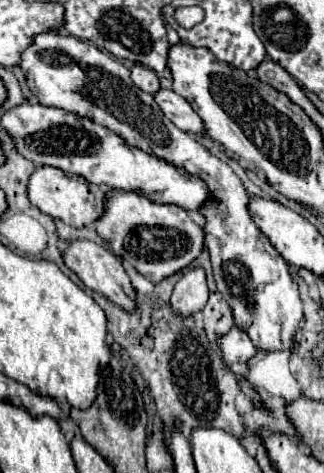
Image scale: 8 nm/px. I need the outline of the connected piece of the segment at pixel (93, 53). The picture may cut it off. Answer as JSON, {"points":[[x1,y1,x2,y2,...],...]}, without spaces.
{"points":[[56,31,34,35,32,43,22,51,20,69,26,75,26,83,32,91,32,95,36,95,36,99,42,105,58,107,58,109,76,113,80,117,88,117,94,123,100,123,100,125,108,127,110,131,118,133,128,145,148,151,150,155,156,155,176,167,182,167,190,175,196,175,208,183,208,189,212,191,212,199,210,199,210,203,206,203,200,209,200,213,206,217,206,225,204,225,206,247,210,251,218,291,230,305,236,325,248,333,248,337,252,339,252,343,256,345,258,351,278,353,278,351,294,349,296,331,298,331,300,321,304,319,302,301,298,297,298,285,292,281,292,277,288,273,288,263,274,249,270,249,270,245,262,243,262,239,266,239,266,237,260,233,260,229,248,215,248,207,246,207,248,193,242,187,240,179,234,175,234,171,224,161,220,161,218,157,208,153,208,149,200,141,196,141,188,133,180,131,170,119,166,119,164,113,160,111,160,107,156,107,154,97,132,83,130,69,124,63,120,63,116,57,112,57,110,53,100,51,92,43,80,41,66,33,56,33]]}

